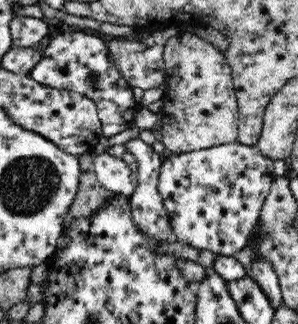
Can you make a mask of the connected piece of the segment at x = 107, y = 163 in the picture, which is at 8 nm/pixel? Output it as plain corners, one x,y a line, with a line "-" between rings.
98,151
95,153
93,170
100,185
114,194
130,197
137,189
137,172
132,171
121,157

